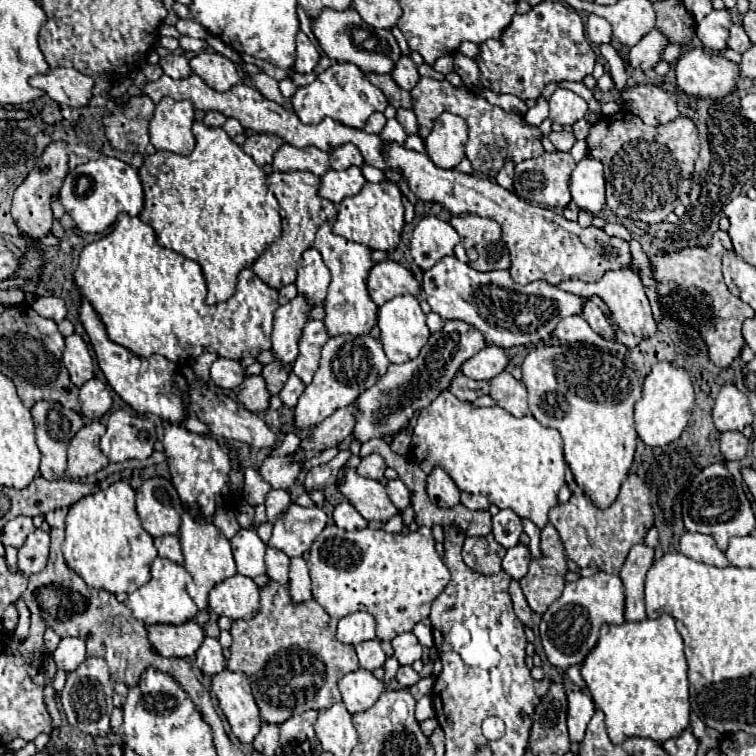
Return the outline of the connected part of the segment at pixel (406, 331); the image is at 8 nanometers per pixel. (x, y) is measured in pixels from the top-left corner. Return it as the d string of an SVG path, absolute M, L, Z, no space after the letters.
M413 295L393 297L383 307L379 307L377 323L381 329L381 343L383 343L385 355L391 363L407 363L413 357L417 357L421 347L427 343L427 339L431 335L425 325L425 313L421 311L417 297L413 297Z

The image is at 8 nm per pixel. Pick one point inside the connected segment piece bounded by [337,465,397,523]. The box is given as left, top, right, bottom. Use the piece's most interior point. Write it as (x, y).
(367, 496)

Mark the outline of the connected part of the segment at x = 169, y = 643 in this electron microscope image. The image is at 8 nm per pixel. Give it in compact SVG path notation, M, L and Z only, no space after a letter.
M195 621L181 625L145 625L151 645L163 657L193 657L205 639Z

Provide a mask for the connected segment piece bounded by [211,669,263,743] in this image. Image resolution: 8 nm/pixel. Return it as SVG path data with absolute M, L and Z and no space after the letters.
M223 669L213 675L213 693L217 695L219 707L223 709L231 731L237 735L241 743L253 743L255 735L261 729L261 713L253 699L249 679L245 673L235 673Z

